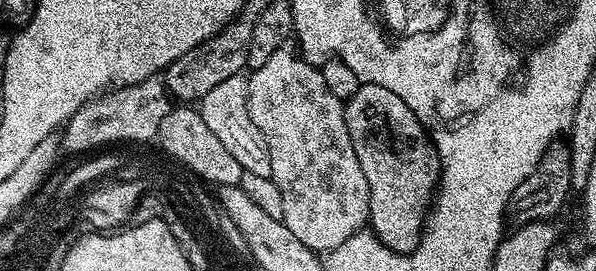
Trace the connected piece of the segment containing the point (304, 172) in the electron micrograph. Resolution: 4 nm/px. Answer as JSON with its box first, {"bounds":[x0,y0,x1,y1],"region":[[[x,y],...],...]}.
{"bounds":[247,46,371,253],"region":[[[286,46],[279,47],[277,53],[265,61],[265,65],[250,72],[247,79],[249,117],[253,117],[253,125],[257,125],[257,129],[261,129],[261,137],[265,137],[271,163],[270,176],[277,189],[281,189],[283,223],[289,233],[301,241],[301,245],[316,253],[326,253],[337,249],[337,245],[345,245],[349,237],[368,226],[371,214],[369,181],[365,181],[361,161],[357,161],[357,153],[353,153],[353,141],[349,141],[349,129],[345,125],[343,112],[344,100],[329,91],[316,64],[308,63],[302,54],[294,50],[287,50]]]}

